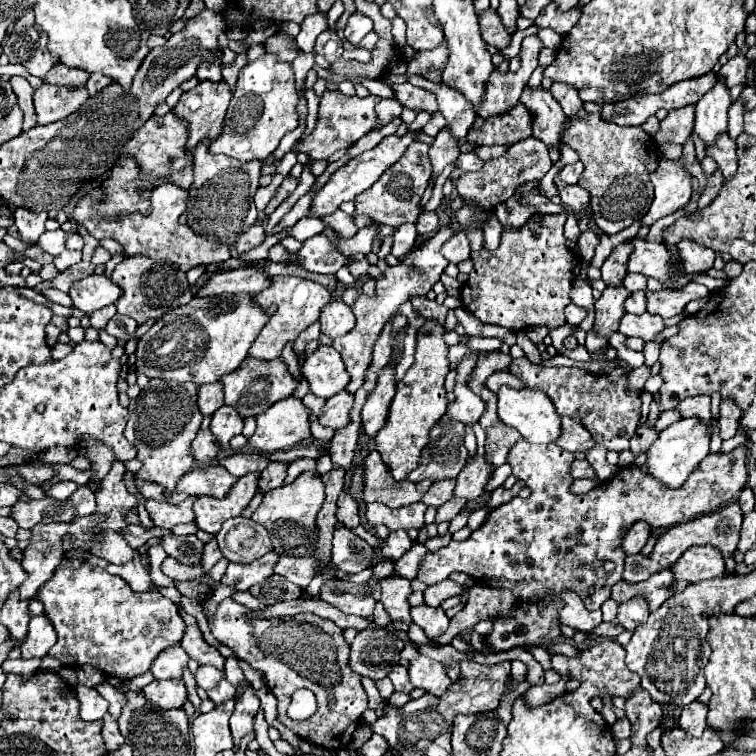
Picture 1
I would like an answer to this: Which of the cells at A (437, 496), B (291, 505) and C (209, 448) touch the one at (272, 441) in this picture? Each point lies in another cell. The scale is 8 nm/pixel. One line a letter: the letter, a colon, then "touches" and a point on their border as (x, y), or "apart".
A: apart
B: apart
C: apart

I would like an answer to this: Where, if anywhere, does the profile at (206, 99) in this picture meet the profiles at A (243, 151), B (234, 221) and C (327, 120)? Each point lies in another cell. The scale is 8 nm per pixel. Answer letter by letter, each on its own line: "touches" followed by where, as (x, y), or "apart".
A: touches (224, 117)
B: touches (201, 139)
C: apart

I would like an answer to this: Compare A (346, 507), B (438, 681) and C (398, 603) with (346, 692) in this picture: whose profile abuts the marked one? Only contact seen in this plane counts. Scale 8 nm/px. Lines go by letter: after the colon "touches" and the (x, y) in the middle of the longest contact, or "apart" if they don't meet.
A: apart
B: apart
C: apart

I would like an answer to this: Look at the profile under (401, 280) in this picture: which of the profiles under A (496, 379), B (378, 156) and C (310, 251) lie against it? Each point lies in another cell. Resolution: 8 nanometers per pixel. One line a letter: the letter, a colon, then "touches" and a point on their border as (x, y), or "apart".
A: apart
B: apart
C: apart

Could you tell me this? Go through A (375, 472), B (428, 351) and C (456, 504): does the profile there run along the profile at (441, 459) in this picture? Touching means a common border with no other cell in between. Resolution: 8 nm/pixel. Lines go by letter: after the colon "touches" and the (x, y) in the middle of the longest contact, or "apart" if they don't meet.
A: touches (419, 480)
B: touches (425, 445)
C: apart

